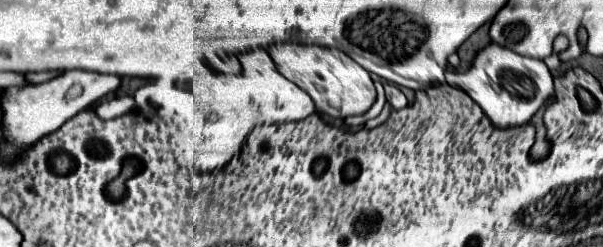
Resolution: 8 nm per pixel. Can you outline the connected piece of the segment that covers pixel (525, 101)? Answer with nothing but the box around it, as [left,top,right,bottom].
[447,44,553,128]

